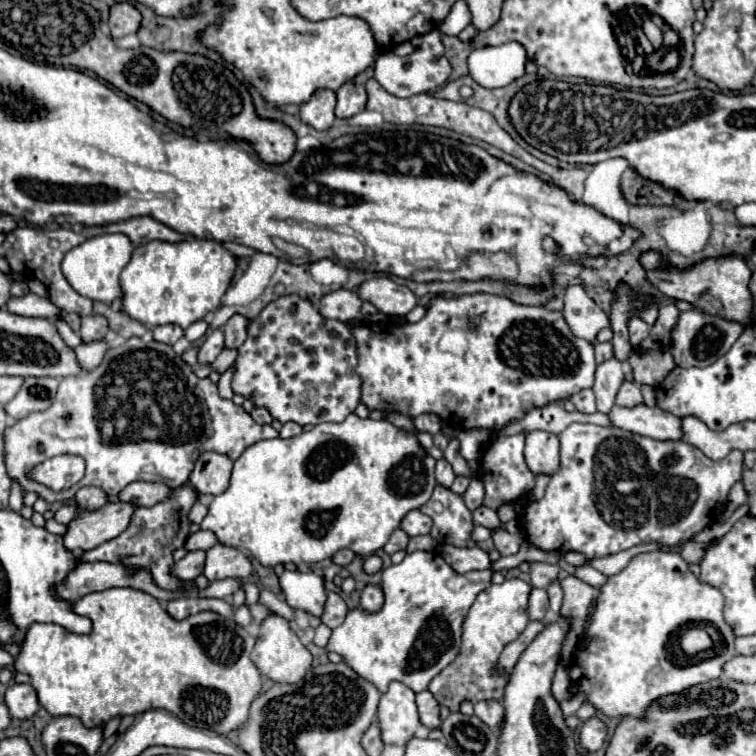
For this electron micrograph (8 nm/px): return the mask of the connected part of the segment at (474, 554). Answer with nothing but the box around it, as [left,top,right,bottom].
[442,545,490,573]

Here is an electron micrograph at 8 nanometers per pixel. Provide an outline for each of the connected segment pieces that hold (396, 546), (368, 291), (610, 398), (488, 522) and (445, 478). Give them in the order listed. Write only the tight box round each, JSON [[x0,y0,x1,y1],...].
[[384,529,410,555],[358,277,418,317],[592,357,624,413],[472,505,500,529],[436,459,454,487]]

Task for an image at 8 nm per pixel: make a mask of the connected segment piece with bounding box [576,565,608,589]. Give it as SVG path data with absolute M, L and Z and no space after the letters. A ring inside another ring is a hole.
M586 565L586 567L578 567L578 569L576 569L576 577L582 579L584 583L596 587L596 589L600 589L600 587L608 581L608 577L606 577L604 573L600 573L600 571L596 571L596 569L588 567L588 565Z

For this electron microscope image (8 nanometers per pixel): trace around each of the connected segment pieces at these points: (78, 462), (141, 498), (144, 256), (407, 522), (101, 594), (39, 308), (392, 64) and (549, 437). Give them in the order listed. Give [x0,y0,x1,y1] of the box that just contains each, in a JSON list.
[[32,455,84,491],[118,481,172,507],[120,239,236,329],[400,509,432,537],[14,587,262,735],[6,293,56,319],[374,29,452,97],[524,431,560,475]]

